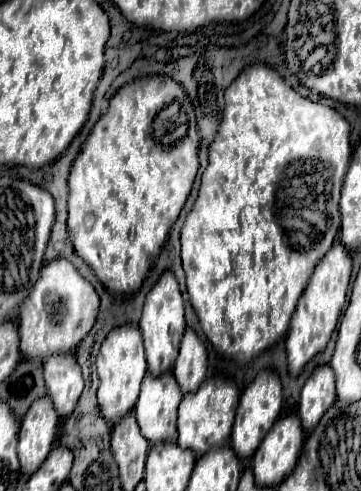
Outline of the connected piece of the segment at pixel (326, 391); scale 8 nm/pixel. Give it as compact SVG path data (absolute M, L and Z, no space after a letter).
M321 365L313 371L313 375L307 379L301 391L299 417L301 417L303 429L311 431L321 421L325 411L333 405L333 401L335 401L333 369L329 365Z

